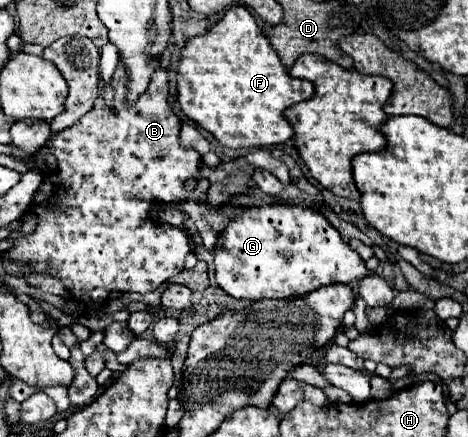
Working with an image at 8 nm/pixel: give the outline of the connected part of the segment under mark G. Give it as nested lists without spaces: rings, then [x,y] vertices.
[[[289,202],[237,208],[237,216],[217,236],[213,256],[217,284],[229,296],[243,300],[291,298],[335,282],[359,282],[373,274],[323,214]]]

